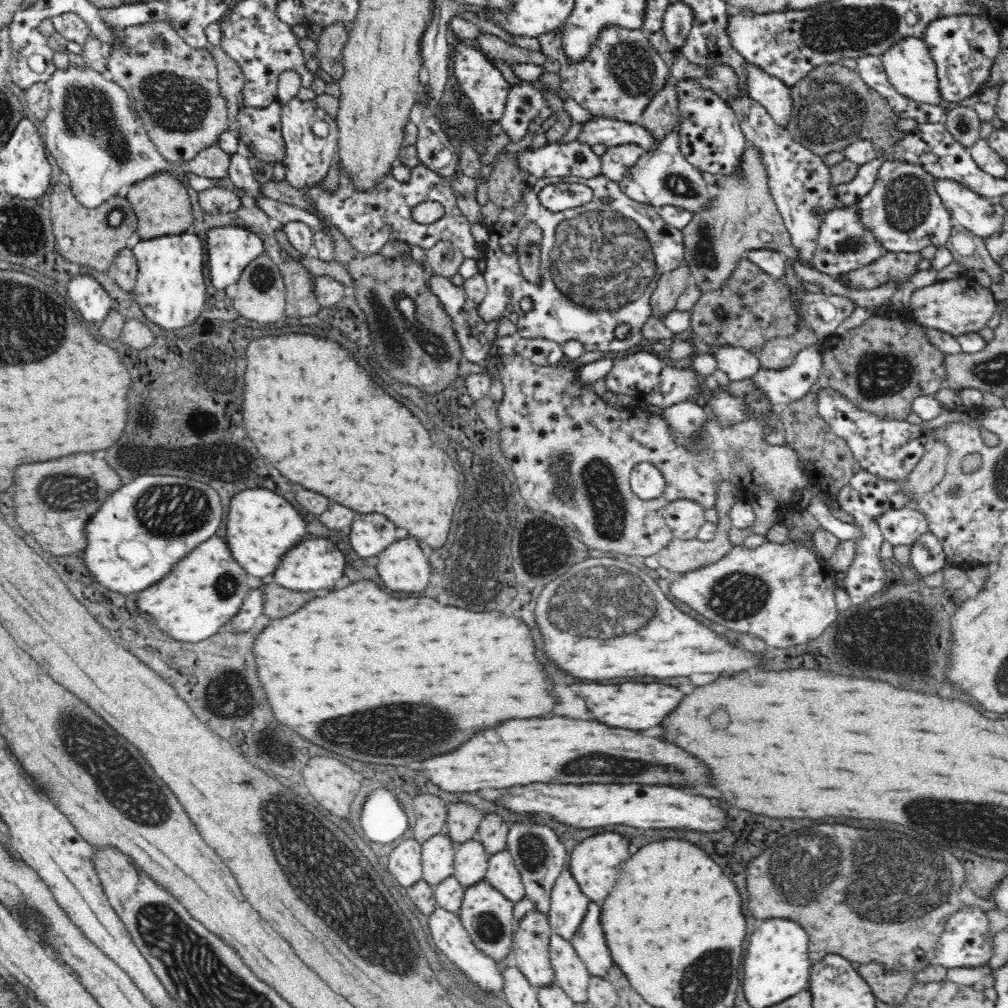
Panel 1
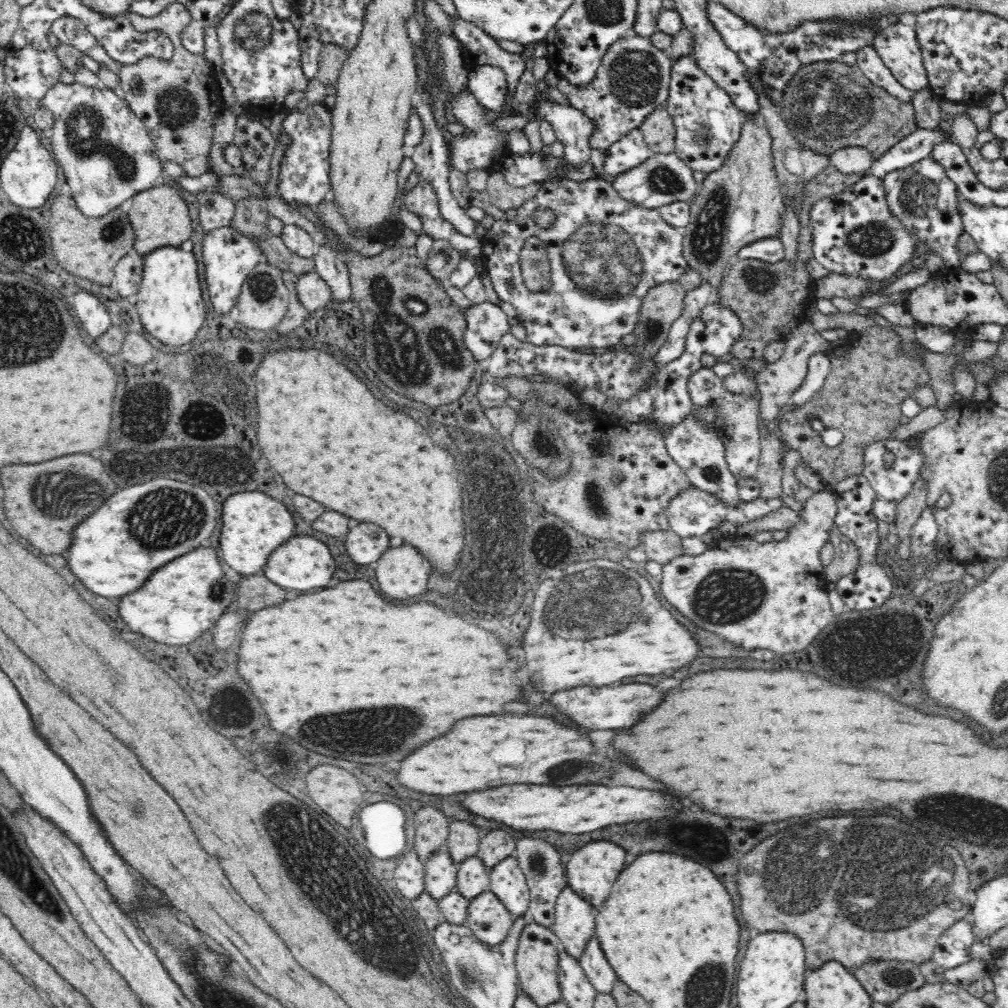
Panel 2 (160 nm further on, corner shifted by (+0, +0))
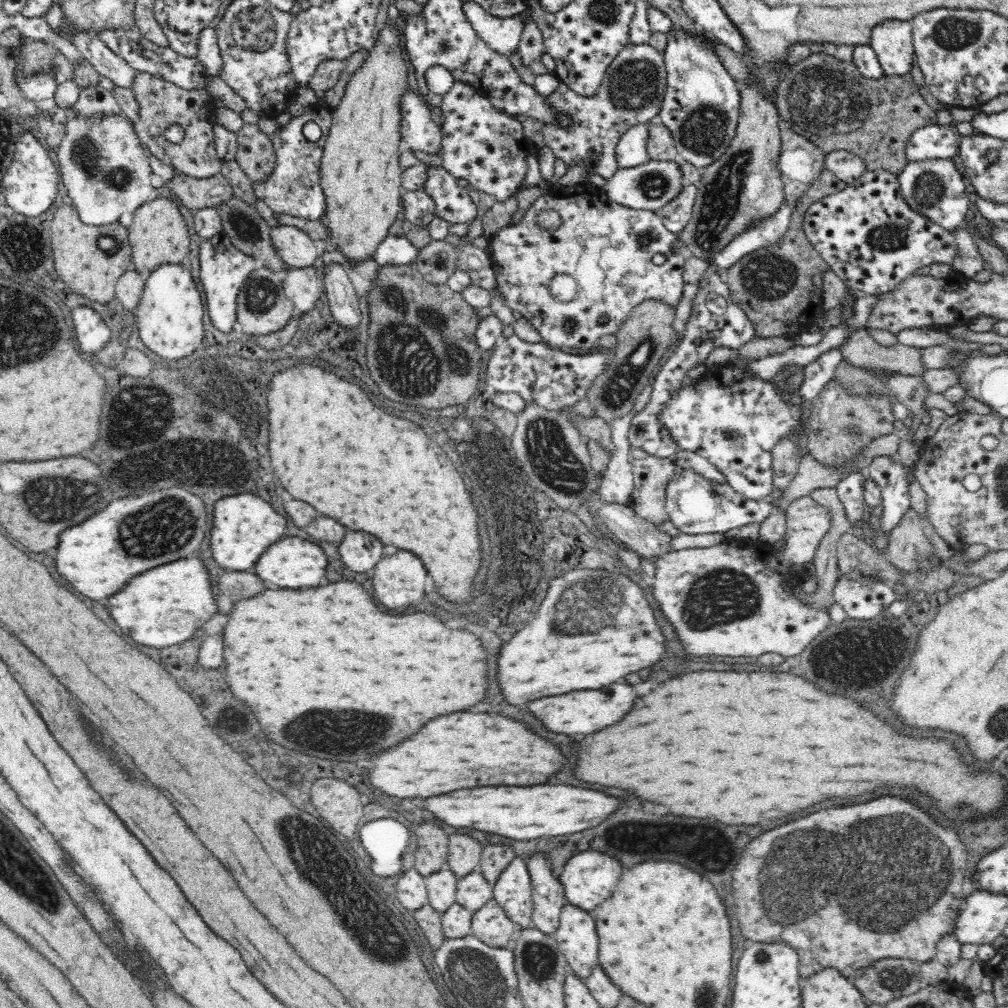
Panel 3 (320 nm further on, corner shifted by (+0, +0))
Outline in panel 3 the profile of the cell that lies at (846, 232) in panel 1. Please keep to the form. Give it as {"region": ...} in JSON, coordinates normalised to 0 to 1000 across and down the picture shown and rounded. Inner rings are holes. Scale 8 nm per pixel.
{"region":[[[875,168],[858,170],[837,188],[807,200],[799,210],[797,227],[807,245],[821,260],[822,267],[832,274],[840,286],[857,293],[883,291],[901,274],[915,271],[928,260],[945,264],[945,260],[951,257],[945,229],[913,212],[913,209],[905,208],[895,192],[892,175]]]}

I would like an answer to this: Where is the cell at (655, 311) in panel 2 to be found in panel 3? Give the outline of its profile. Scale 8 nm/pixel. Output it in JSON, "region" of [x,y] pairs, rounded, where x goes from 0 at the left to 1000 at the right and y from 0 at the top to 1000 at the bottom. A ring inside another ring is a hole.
{"region":[[[643,298],[631,304],[625,313],[615,321],[611,329],[612,341],[605,346],[603,363],[589,375],[581,387],[581,396],[588,406],[589,414],[606,420],[608,417],[627,412],[632,393],[641,385],[648,367],[655,363],[663,342],[669,336],[667,326],[670,308],[651,298]]]}

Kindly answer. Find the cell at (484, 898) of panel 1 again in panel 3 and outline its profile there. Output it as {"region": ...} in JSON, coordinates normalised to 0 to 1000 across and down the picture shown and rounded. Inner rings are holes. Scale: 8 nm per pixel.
{"region":[[[488,892],[469,907],[467,927],[484,938],[490,940],[506,939],[512,929],[510,918],[500,902]]]}

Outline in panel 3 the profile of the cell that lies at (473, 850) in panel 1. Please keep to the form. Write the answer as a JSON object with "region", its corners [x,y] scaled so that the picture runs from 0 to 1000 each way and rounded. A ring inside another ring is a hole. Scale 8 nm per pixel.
{"region":[[[474,862],[454,873],[452,896],[470,907],[490,891],[489,885],[488,877],[482,874]]]}

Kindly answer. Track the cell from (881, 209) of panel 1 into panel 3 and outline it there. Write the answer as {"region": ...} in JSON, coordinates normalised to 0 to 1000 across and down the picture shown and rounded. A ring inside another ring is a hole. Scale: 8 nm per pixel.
{"region":[[[924,157],[921,159],[900,161],[892,173],[895,192],[905,208],[924,216],[933,224],[942,229],[956,223],[958,210],[965,204],[965,197],[956,193],[958,190],[957,178],[943,157]]]}

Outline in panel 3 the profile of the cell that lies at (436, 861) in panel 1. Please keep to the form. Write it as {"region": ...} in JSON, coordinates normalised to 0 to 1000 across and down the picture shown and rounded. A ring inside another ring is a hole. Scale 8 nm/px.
{"region":[[[440,856],[438,864],[423,870],[422,874],[426,898],[440,907],[452,896],[454,870]]]}

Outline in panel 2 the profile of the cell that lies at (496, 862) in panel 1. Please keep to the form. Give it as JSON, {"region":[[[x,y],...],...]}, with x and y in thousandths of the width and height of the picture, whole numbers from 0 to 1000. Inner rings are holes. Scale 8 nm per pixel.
{"region":[[[512,849],[495,855],[485,864],[486,884],[512,911],[525,903],[526,882]]]}

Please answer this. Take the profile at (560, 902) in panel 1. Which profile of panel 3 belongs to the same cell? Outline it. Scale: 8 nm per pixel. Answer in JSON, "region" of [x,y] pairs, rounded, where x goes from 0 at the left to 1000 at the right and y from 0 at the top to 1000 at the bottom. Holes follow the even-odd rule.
{"region":[[[569,898],[560,899],[555,909],[555,920],[548,930],[562,949],[565,962],[580,974],[594,956],[594,931],[587,908]]]}

